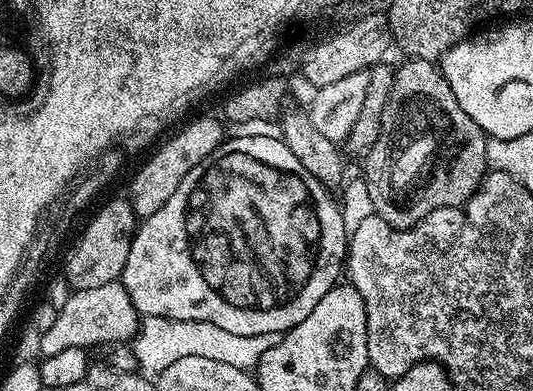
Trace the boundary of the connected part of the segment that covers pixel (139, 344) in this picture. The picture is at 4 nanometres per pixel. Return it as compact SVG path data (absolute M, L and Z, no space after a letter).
M144 316L139 323L139 332L133 338L135 361L144 369L144 374L158 375L169 363L185 359L185 355L201 355L201 359L217 359L217 363L229 363L248 371L259 364L261 355L279 342L280 334L269 335L233 335L233 331L224 331L213 323L204 321L178 321L173 318Z

